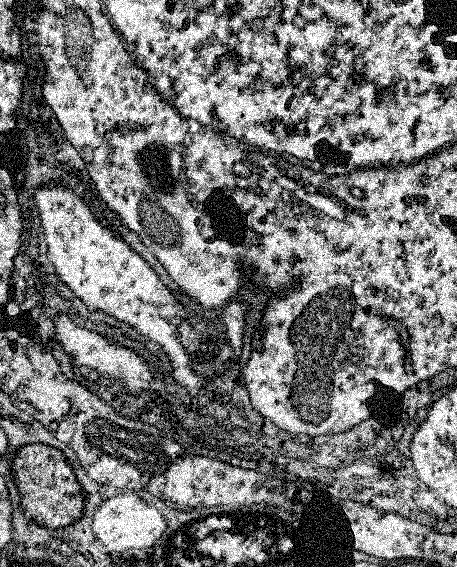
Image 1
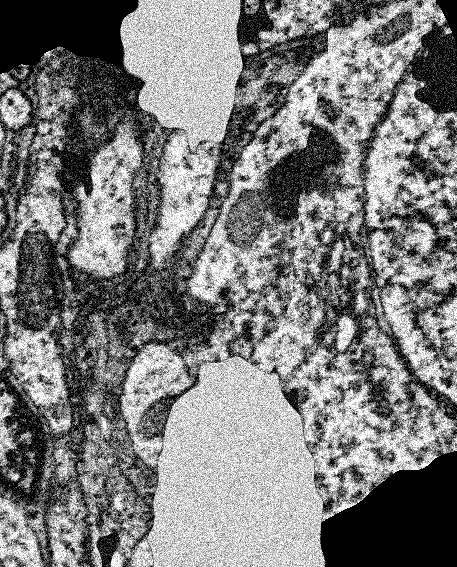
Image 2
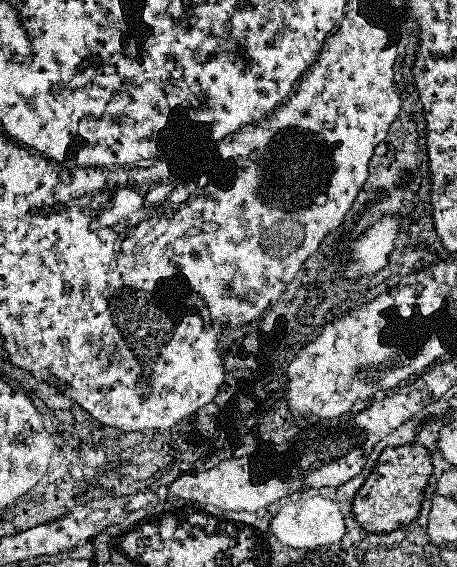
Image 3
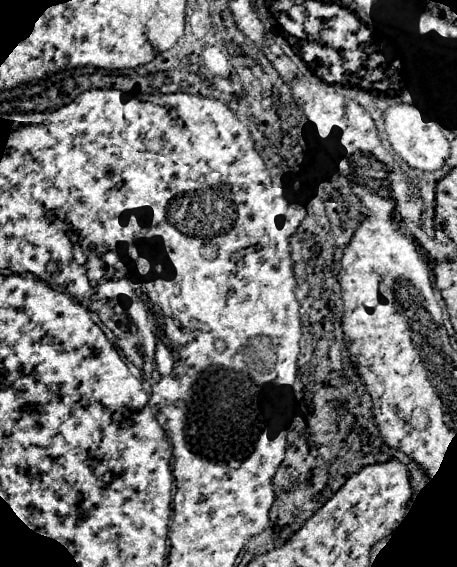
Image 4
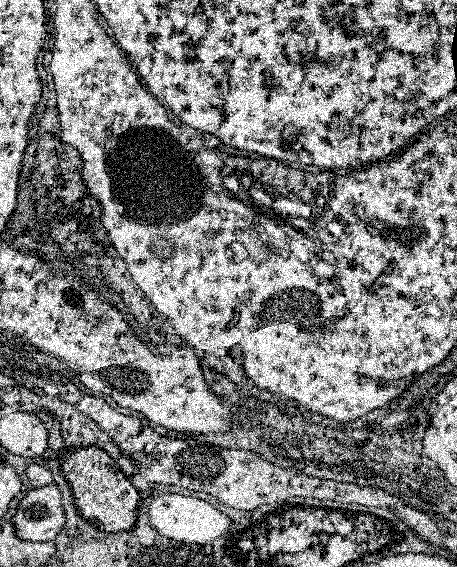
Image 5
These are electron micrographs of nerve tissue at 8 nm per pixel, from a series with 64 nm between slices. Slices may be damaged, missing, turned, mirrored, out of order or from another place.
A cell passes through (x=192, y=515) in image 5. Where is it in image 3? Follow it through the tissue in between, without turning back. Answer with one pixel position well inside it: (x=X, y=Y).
(x=310, y=522)

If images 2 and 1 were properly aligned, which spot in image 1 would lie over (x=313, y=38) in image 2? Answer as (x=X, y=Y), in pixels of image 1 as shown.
(x=34, y=94)

